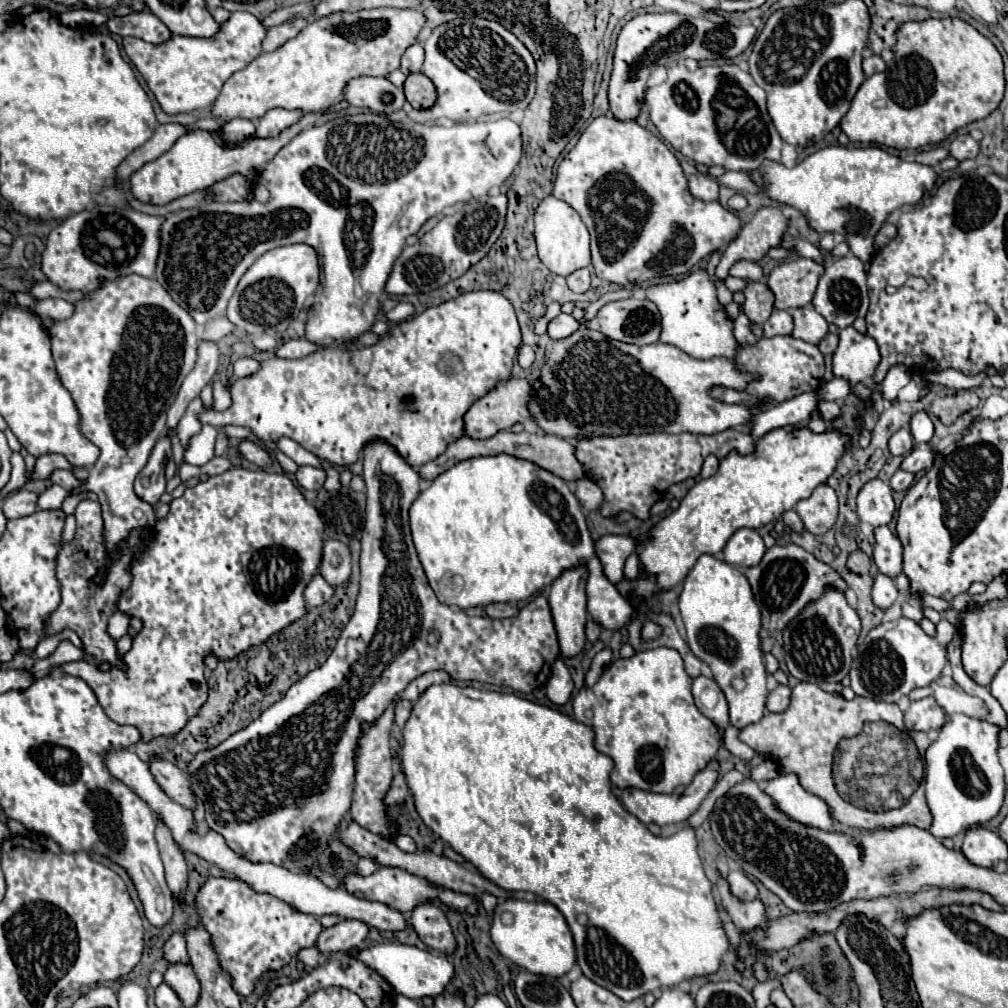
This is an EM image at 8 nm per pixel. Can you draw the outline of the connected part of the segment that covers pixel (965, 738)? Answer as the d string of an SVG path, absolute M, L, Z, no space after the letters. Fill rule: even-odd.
M962 713L950 715L948 723L940 729L938 739L926 751L926 801L932 811L932 827L930 833L936 839L954 837L972 825L982 825L998 815L1004 803L1004 769L998 761L998 745L1000 745L1000 727L976 717L968 717Z

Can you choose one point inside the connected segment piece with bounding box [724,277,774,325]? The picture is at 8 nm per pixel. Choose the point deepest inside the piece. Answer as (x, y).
(758, 305)

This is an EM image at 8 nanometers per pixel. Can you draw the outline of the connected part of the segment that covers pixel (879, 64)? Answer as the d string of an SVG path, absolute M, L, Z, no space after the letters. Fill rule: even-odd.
M872 55L872 57L864 59L862 67L864 67L866 77L870 77L870 75L874 75L874 73L878 73L878 71L884 71L884 69L886 69L886 65L884 65L884 61L882 61L882 57L880 57L880 55Z

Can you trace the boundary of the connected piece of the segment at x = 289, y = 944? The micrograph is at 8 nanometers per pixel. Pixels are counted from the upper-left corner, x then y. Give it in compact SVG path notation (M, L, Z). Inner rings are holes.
M208 877L198 889L194 903L198 917L192 925L204 927L210 933L220 967L232 979L238 995L250 995L266 973L280 971L300 949L314 947L322 931L316 917L296 913L296 909L276 901L272 895L254 893L238 879Z

